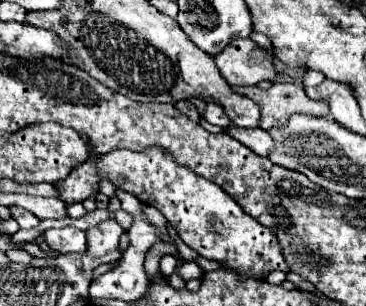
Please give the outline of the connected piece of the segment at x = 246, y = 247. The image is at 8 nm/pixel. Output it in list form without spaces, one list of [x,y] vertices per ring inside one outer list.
[[[145,149],[141,153],[111,151],[107,155],[99,155],[97,159],[87,159],[77,165],[65,181],[55,183],[53,187],[59,191],[57,197],[65,205],[71,205],[99,193],[101,179],[109,179],[115,187],[133,193],[141,203],[159,209],[187,247],[205,259],[219,261],[223,269],[237,273],[241,279],[263,281],[271,271],[289,271],[277,235],[269,227],[247,215],[219,185],[193,175],[191,169],[177,165],[159,149]]]

